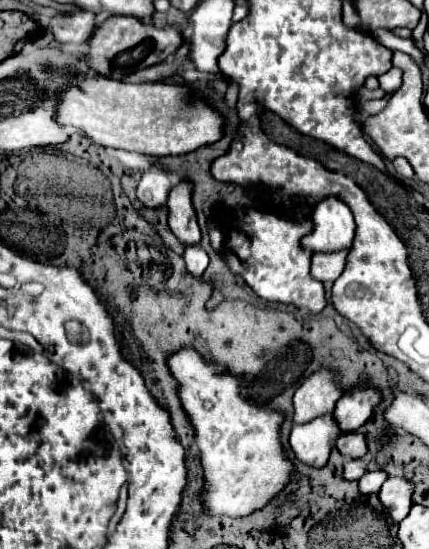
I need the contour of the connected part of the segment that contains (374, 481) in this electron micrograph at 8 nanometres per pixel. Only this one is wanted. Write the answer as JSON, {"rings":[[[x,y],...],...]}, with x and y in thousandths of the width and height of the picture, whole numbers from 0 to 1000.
{"rings":[[[862,858],[862,862],[853,862],[834,880],[839,880],[839,894],[848,898],[848,902],[862,902],[862,898],[881,898],[886,894],[886,887],[890,887],[890,880],[904,872],[904,862],[895,862],[895,858]]]}

